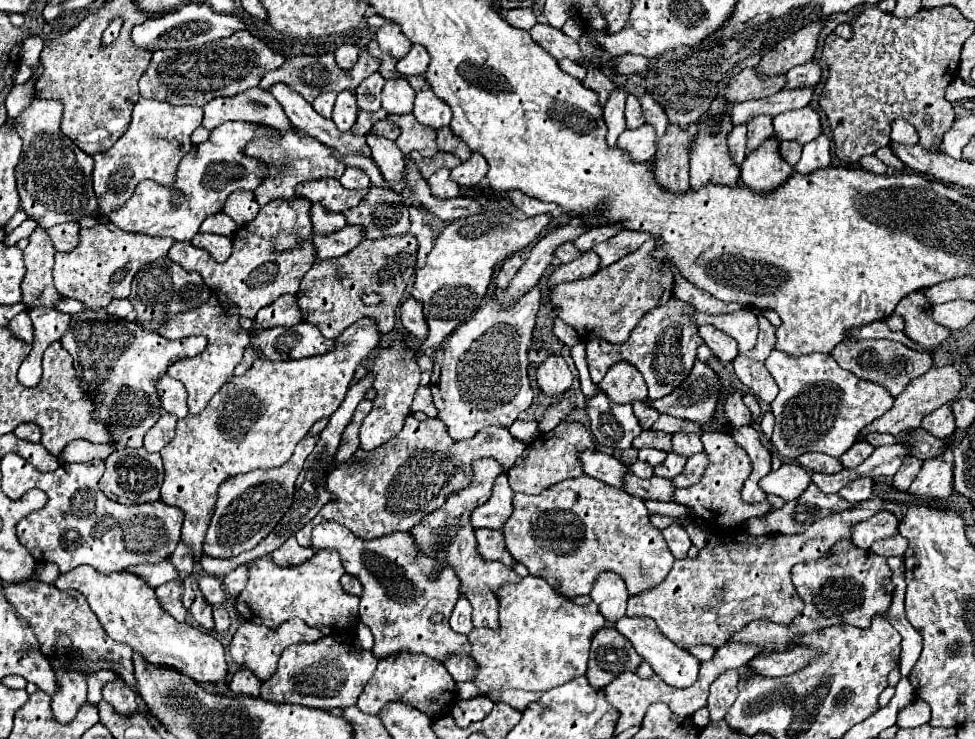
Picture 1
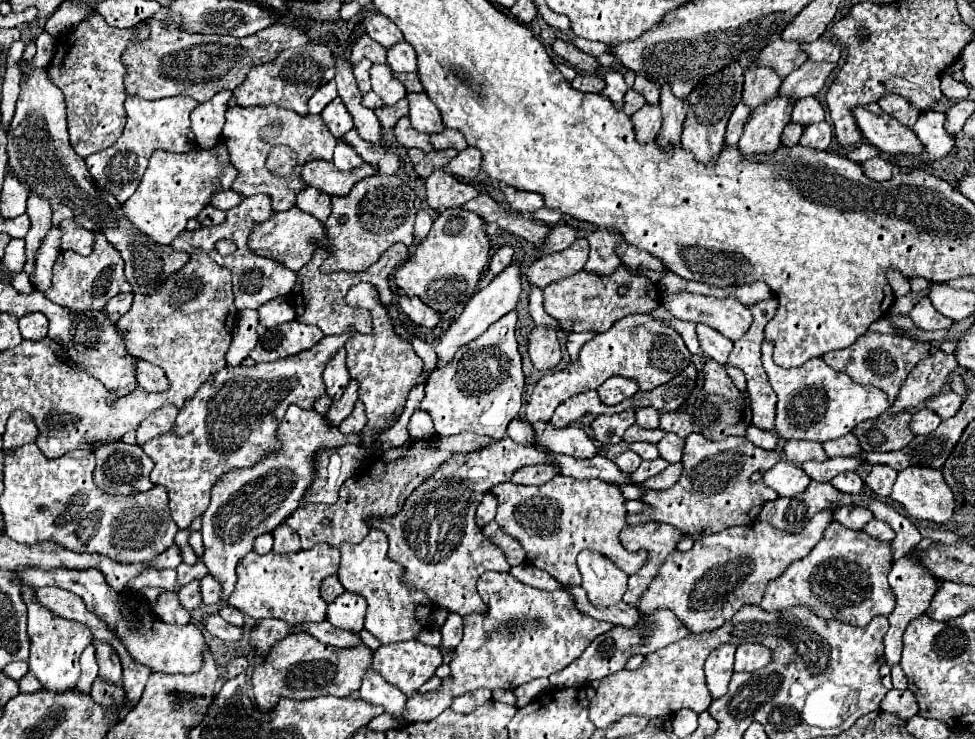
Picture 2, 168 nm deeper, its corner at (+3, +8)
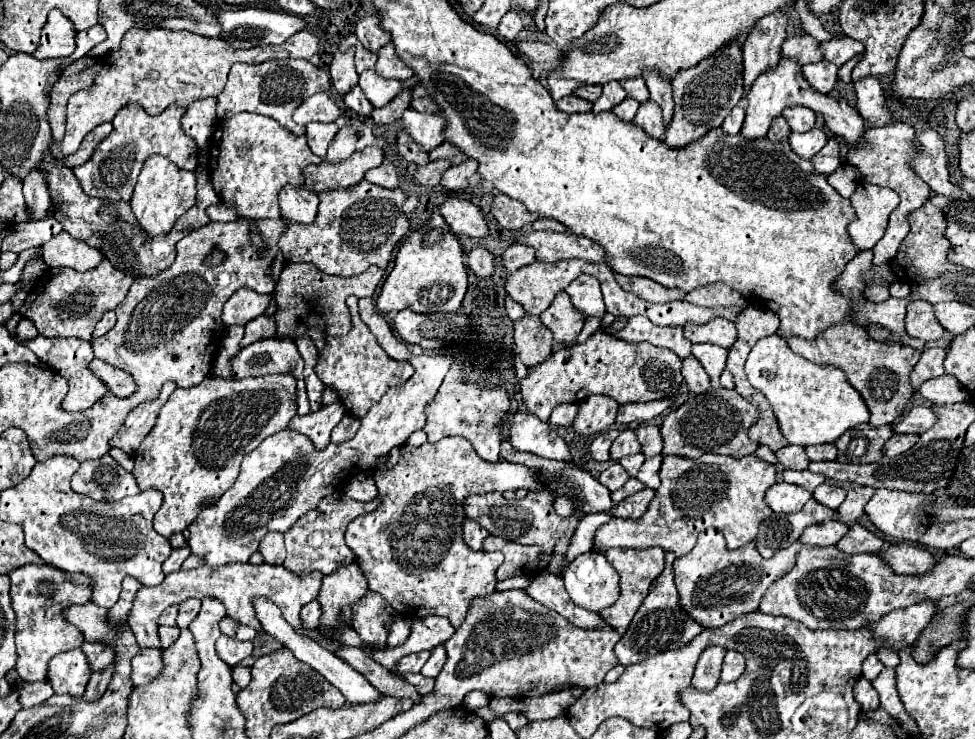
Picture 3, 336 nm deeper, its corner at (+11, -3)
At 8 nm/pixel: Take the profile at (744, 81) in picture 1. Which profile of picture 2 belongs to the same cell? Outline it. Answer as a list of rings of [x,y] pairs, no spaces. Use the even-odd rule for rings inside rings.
[[[778,38],[756,56],[754,64],[756,66],[772,66],[780,78],[786,78],[790,72],[800,68],[800,64],[804,64],[806,58],[808,56],[800,50],[798,42],[786,42],[786,40]]]

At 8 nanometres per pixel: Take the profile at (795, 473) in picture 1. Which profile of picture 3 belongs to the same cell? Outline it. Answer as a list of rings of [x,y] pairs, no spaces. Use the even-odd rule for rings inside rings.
[[[784,481],[774,483],[766,491],[766,503],[774,513],[796,513],[808,503],[808,499],[812,499],[810,491]]]

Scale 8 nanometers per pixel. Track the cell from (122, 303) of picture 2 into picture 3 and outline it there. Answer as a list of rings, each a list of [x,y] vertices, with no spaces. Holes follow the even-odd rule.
[[[108,311],[102,315],[102,319],[96,323],[96,329],[94,329],[94,337],[102,337],[104,333],[108,333],[116,323],[116,315],[114,311]]]

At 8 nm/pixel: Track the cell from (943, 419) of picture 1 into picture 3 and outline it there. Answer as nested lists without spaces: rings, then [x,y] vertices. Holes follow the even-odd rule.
[[[892,435],[892,439],[888,439],[888,443],[884,445],[884,455],[892,457],[904,453],[916,443],[916,439],[918,435]]]

